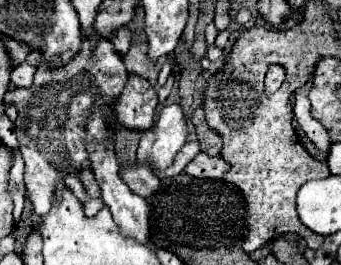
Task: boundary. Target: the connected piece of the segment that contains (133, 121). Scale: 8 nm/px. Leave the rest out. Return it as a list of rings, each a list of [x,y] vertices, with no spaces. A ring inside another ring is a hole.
[[[130,74],[128,84],[124,86],[124,96],[116,104],[116,116],[122,126],[144,132],[154,124],[154,112],[158,106],[156,90],[148,80]]]

